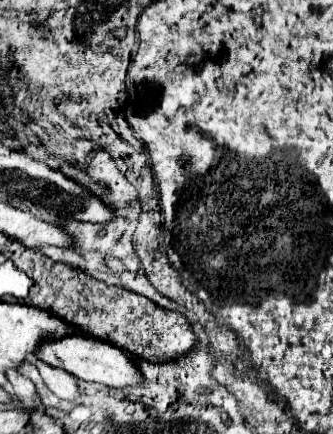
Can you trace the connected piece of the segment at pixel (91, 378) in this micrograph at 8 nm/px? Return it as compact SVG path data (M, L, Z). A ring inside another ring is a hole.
M72 334L62 340L58 338L58 342L42 342L42 346L38 346L36 358L50 366L56 366L74 374L76 378L82 378L88 382L100 382L110 388L138 386L142 382L142 374L138 366L124 352L120 352L116 346L110 346L110 342L102 342L98 338L90 338L84 334Z

